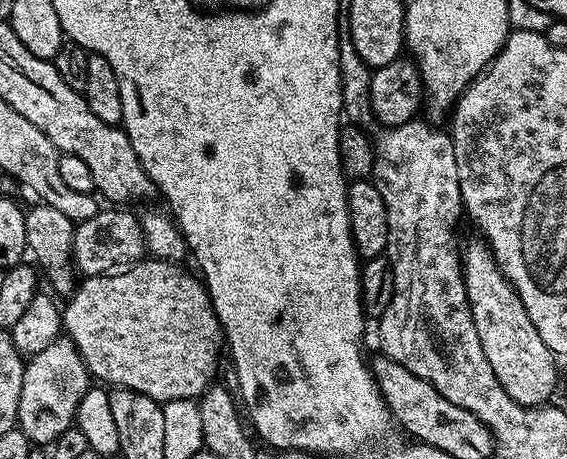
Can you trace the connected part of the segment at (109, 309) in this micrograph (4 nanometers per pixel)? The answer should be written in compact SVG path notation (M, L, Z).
M144 260L120 274L84 277L76 285L66 299L67 306L65 302L62 307L63 330L79 349L92 379L111 388L136 390L160 404L186 398L198 400L213 385L221 370L219 353L224 353L225 335L211 306L206 285L183 268L174 262Z

